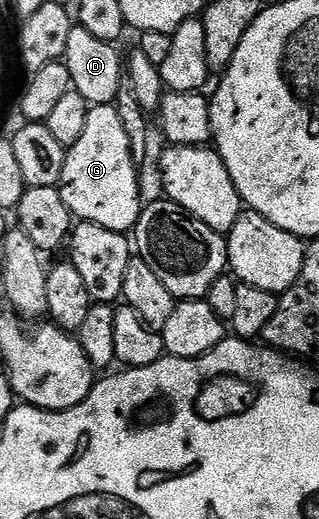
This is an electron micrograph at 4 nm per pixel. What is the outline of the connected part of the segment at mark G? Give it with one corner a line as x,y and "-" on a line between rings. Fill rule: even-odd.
115,104
91,106
82,135
78,135
78,143
67,146
64,155
58,186
62,203
66,203
73,218
127,234
135,230
142,208
136,173
138,167
132,162
130,139
126,127
122,127
122,118
118,116

